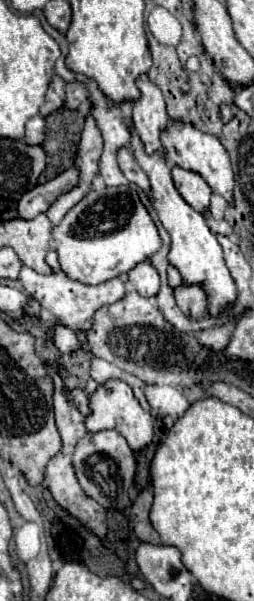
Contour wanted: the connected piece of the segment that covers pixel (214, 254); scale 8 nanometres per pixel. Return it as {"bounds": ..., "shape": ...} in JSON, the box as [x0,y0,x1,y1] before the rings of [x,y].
{"bounds":[126,118,236,314],"shape":[[[126,118],[126,126],[130,130],[130,146],[132,146],[132,154],[136,158],[136,162],[140,164],[140,168],[148,174],[150,178],[150,186],[152,186],[152,204],[154,210],[158,212],[158,218],[162,222],[162,226],[168,230],[170,238],[172,238],[172,246],[170,246],[170,254],[168,260],[170,264],[174,264],[184,282],[186,284],[204,284],[206,292],[208,292],[208,310],[210,314],[220,314],[224,304],[236,300],[236,286],[234,280],[224,264],[224,256],[222,256],[222,246],[218,244],[216,236],[210,232],[210,228],[204,222],[204,216],[200,212],[196,212],[176,190],[172,176],[170,176],[170,168],[166,164],[166,156],[164,152],[154,152],[154,154],[146,154],[144,146],[140,144],[140,138],[136,136],[136,130],[132,128],[132,118]]]}

